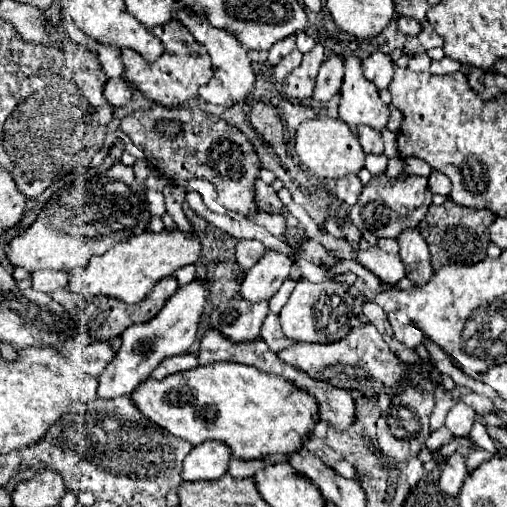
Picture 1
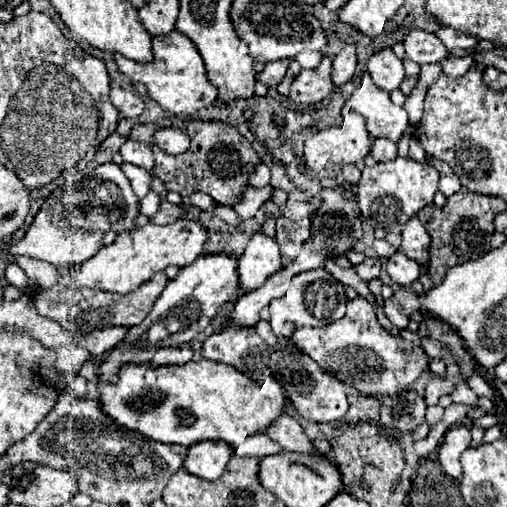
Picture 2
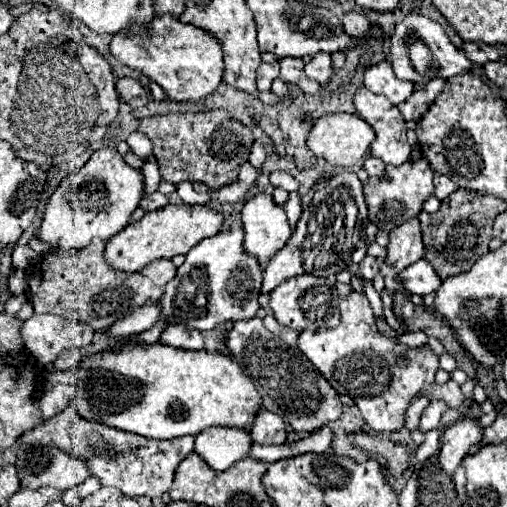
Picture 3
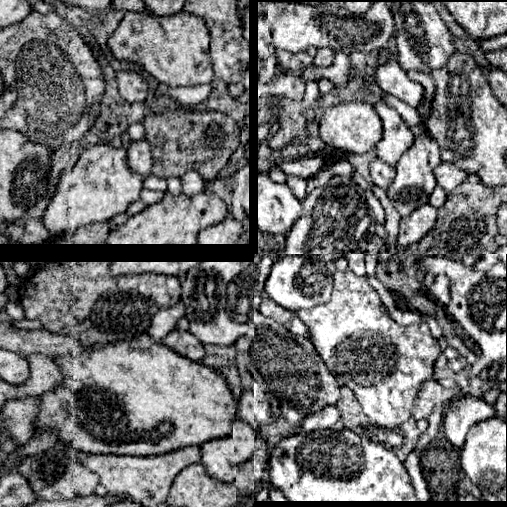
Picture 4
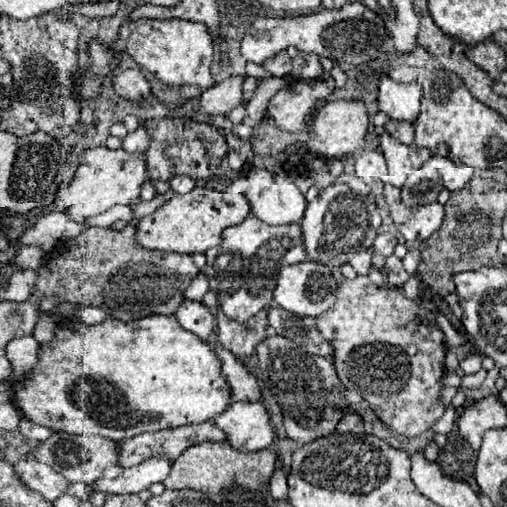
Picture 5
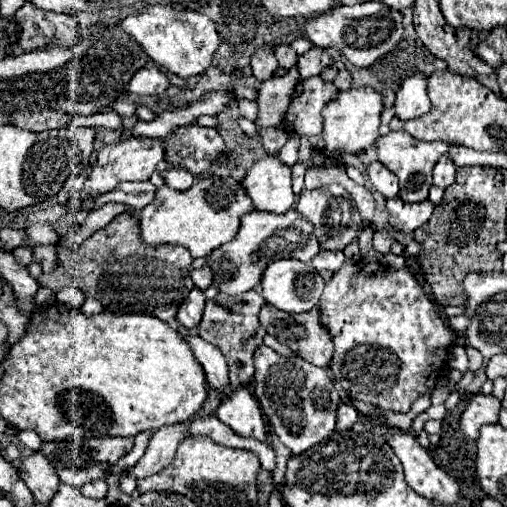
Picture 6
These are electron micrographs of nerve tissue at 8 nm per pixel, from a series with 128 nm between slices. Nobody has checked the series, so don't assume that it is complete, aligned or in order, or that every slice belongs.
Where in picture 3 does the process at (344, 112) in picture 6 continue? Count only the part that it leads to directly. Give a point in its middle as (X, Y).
(343, 140)

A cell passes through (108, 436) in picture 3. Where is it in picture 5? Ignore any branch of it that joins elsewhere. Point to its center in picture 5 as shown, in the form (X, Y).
(171, 444)

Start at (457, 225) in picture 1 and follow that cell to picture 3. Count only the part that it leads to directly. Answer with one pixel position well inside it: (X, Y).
(456, 237)

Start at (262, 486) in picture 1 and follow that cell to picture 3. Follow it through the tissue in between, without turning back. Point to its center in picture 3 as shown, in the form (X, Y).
(309, 488)

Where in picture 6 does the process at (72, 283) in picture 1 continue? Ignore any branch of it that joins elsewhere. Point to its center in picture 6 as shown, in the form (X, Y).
(208, 215)

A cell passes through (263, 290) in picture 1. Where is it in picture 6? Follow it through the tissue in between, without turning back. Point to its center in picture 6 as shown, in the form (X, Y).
(269, 184)

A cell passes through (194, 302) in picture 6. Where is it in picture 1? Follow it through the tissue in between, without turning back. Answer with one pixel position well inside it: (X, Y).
(182, 363)

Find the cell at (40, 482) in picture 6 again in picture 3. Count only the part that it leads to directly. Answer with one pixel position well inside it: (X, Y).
(2, 489)

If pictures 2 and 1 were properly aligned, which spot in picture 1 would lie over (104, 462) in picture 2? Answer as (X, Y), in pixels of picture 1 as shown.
(114, 459)

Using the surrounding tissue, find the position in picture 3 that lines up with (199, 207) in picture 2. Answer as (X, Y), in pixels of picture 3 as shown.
(202, 199)

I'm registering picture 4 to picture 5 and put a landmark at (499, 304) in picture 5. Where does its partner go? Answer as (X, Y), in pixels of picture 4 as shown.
(489, 291)

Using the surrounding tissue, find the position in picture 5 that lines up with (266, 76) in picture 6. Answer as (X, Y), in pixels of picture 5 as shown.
(257, 77)

